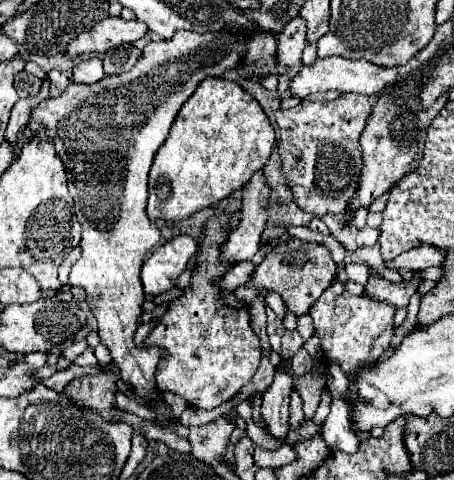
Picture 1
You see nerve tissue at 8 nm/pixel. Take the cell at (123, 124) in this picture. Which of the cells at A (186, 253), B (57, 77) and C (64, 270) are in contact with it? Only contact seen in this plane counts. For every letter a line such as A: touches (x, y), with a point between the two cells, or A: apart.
A: touches (140, 279)
B: touches (62, 92)
C: touches (74, 264)

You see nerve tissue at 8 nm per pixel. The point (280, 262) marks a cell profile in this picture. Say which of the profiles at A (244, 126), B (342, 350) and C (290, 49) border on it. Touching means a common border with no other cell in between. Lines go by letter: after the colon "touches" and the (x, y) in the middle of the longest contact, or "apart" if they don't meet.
A: apart
B: touches (320, 295)
C: apart

